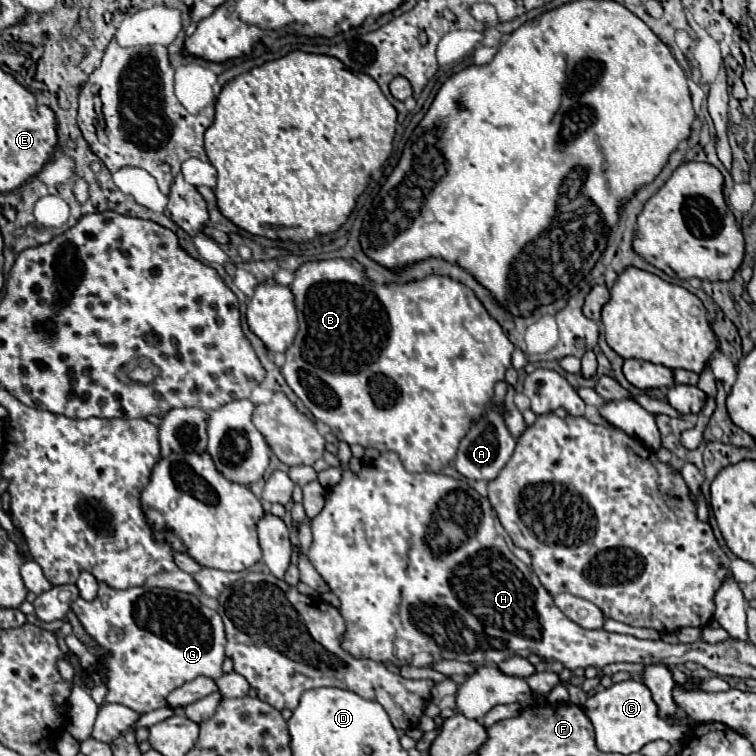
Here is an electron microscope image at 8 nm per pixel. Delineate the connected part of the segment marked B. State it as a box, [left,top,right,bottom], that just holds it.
[281,260,515,472]

